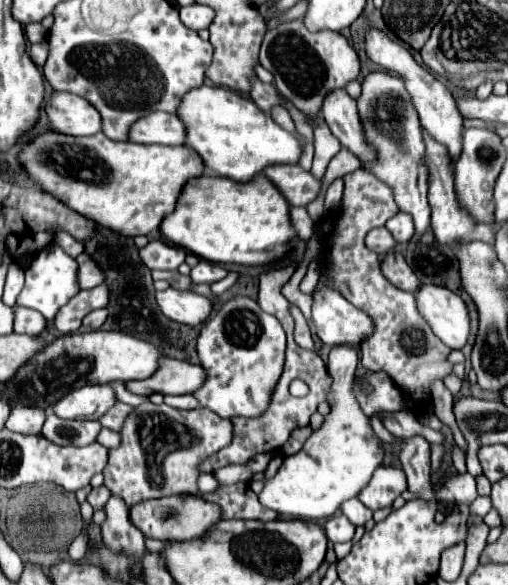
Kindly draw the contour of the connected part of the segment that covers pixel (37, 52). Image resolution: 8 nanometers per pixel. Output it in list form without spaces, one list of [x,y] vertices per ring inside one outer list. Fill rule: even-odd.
[[[43,41],[43,43],[35,43],[35,45],[31,45],[31,49],[29,49],[29,57],[31,57],[31,61],[33,61],[37,67],[41,67],[41,65],[45,63],[47,53],[49,53],[49,47],[47,47],[45,41]]]

